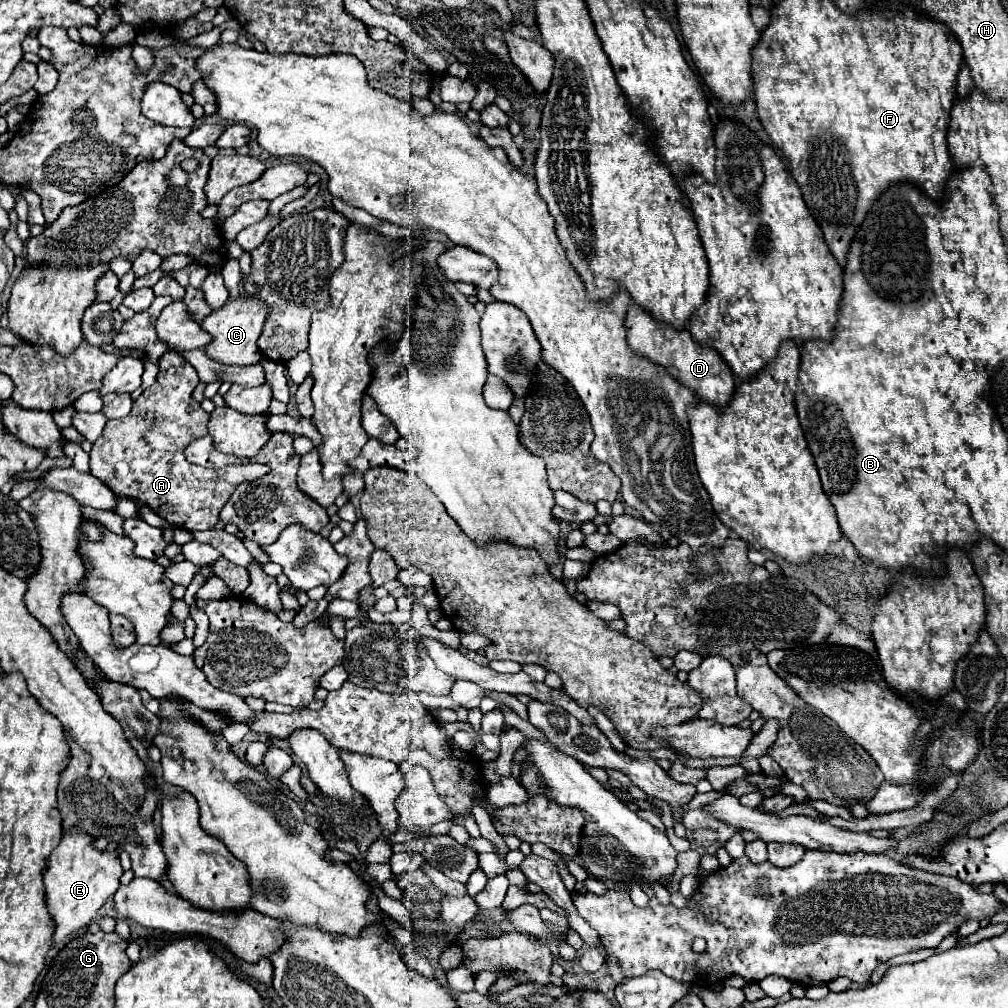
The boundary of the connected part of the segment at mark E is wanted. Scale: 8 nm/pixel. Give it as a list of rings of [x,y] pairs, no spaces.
[[[81,830],[63,832],[59,846],[51,852],[49,866],[45,870],[45,902],[47,912],[55,922],[51,944],[69,942],[77,932],[85,930],[95,918],[101,906],[117,892],[123,868],[117,852],[99,852],[91,846],[93,838]]]

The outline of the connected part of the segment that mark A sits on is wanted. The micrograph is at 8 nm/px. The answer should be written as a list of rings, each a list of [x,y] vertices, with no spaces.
[[[169,350],[159,360],[155,384],[135,400],[129,416],[107,422],[89,454],[91,474],[105,482],[115,494],[147,504],[155,514],[185,530],[213,528],[235,486],[247,480],[257,480],[269,472],[267,466],[261,464],[209,470],[185,460],[183,450],[189,442],[205,434],[209,422],[209,414],[191,398],[197,384],[197,370],[179,352]]]

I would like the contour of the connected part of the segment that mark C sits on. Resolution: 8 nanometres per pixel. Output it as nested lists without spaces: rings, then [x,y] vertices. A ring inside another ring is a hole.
[[[237,298],[237,300],[227,300],[223,310],[215,310],[209,314],[201,328],[211,334],[211,342],[205,346],[205,352],[211,360],[223,362],[223,364],[237,364],[237,366],[247,366],[247,364],[257,364],[261,360],[261,352],[257,346],[257,338],[263,330],[263,322],[269,314],[269,308],[265,302],[257,298]]]

